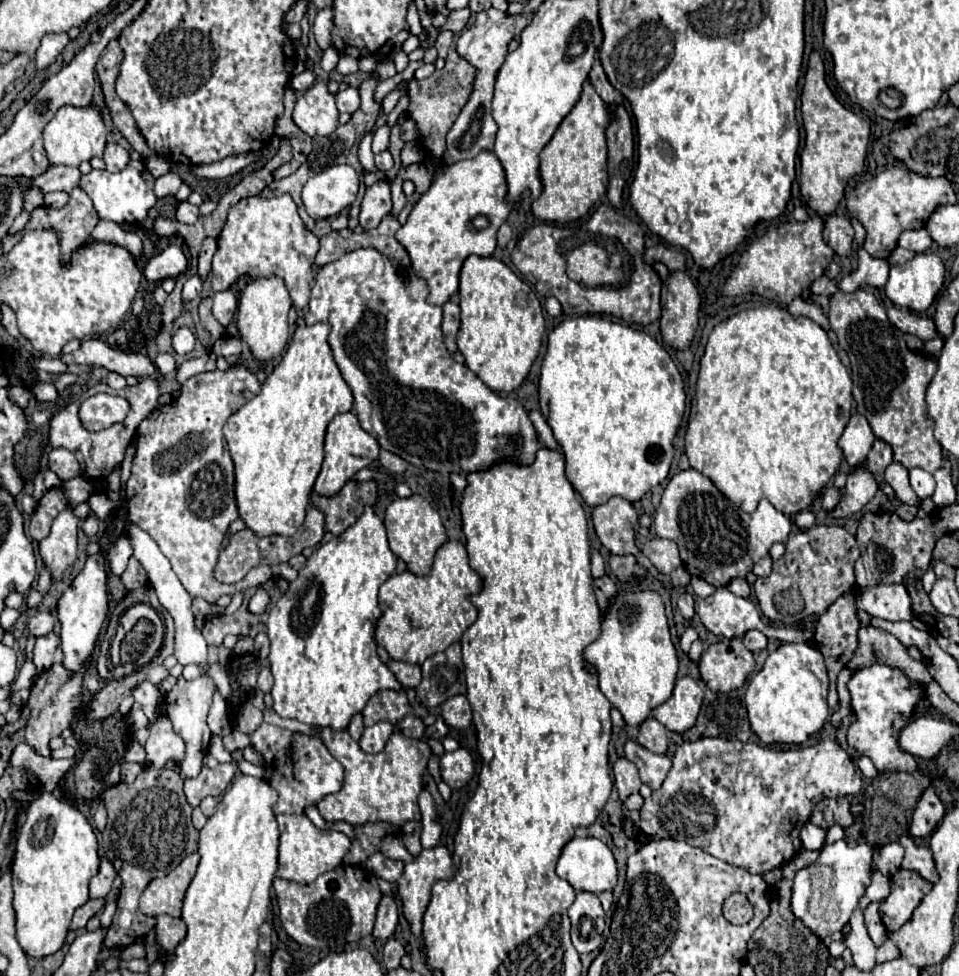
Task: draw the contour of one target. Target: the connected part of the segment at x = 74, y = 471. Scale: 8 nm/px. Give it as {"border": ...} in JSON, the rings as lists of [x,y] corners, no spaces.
{"border":[[[53,448],[53,450],[49,452],[49,468],[51,468],[63,482],[67,482],[69,478],[81,474],[79,462],[77,462],[75,456],[73,456],[69,450],[65,450],[65,448]]]}

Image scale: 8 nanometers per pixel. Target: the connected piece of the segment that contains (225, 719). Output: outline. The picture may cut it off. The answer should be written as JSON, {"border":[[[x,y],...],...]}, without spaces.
{"border":[[[215,692],[213,706],[211,706],[209,716],[207,716],[207,726],[209,726],[209,730],[211,730],[213,736],[225,736],[225,734],[231,732],[229,706],[227,706],[227,702],[219,696],[219,692]]]}

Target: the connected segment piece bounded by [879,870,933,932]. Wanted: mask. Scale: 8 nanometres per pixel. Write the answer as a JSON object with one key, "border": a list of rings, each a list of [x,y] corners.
{"border":[[[897,870],[891,876],[891,894],[881,902],[879,914],[889,932],[899,930],[911,920],[913,910],[919,906],[925,894],[933,888],[931,882],[909,870]]]}

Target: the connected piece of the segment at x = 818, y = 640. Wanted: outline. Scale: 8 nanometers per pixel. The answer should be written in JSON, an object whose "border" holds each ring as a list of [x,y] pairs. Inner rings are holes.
{"border":[[[843,594],[841,598],[837,598],[823,616],[819,616],[817,626],[815,626],[815,636],[809,642],[811,646],[815,646],[823,656],[825,656],[825,666],[827,666],[827,674],[829,674],[829,706],[835,708],[837,706],[837,690],[835,690],[835,682],[837,682],[837,674],[841,672],[841,668],[845,668],[845,664],[851,660],[855,648],[857,648],[857,630],[859,630],[859,620],[857,620],[857,608],[855,602],[851,598],[851,594]]]}

